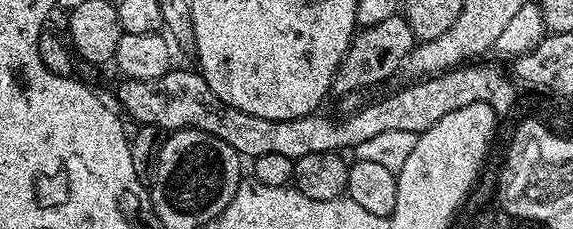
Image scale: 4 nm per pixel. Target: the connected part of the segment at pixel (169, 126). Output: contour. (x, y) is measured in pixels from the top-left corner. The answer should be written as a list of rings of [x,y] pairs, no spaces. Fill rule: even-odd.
[[[463,63],[444,73],[415,80],[418,81],[415,85],[406,85],[347,117],[325,117],[322,111],[315,111],[296,119],[260,119],[260,115],[248,115],[248,111],[240,111],[224,103],[224,99],[208,87],[201,72],[191,69],[174,67],[160,75],[160,79],[147,81],[131,77],[119,80],[118,101],[126,108],[125,116],[130,116],[138,125],[155,125],[167,131],[204,131],[220,139],[220,143],[228,143],[228,147],[232,147],[232,151],[236,151],[242,159],[288,155],[288,159],[299,161],[304,159],[304,155],[352,151],[360,143],[384,131],[412,131],[417,134],[428,131],[428,127],[436,127],[444,115],[452,115],[452,111],[460,111],[460,107],[468,107],[472,103],[490,102],[499,112],[506,110],[511,102],[511,99],[500,99],[502,95],[508,95],[508,91],[486,91],[488,73],[482,71],[482,63]]]

